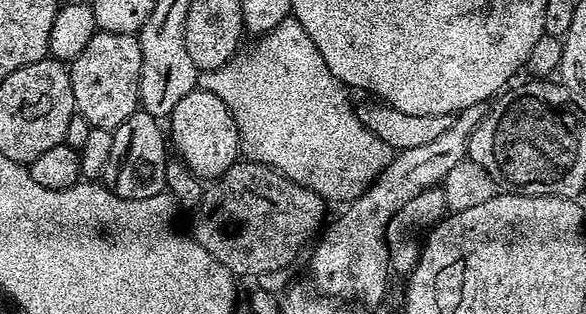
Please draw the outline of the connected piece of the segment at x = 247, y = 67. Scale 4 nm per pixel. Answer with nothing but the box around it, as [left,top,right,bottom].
[201,19,395,203]

